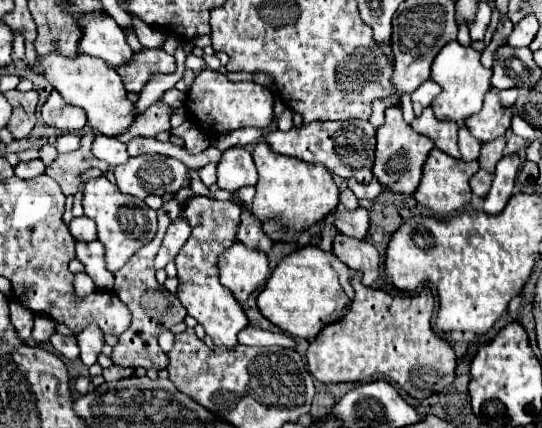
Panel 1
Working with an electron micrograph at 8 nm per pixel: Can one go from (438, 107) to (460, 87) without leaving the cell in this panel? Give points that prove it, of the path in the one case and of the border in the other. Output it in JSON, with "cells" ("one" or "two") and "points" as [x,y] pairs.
{"cells":"one","points":[[458,97]]}

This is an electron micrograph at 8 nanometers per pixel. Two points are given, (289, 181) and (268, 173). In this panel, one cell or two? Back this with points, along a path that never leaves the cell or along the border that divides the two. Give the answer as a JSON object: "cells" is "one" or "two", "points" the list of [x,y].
{"cells":"one","points":[[281,175]]}

